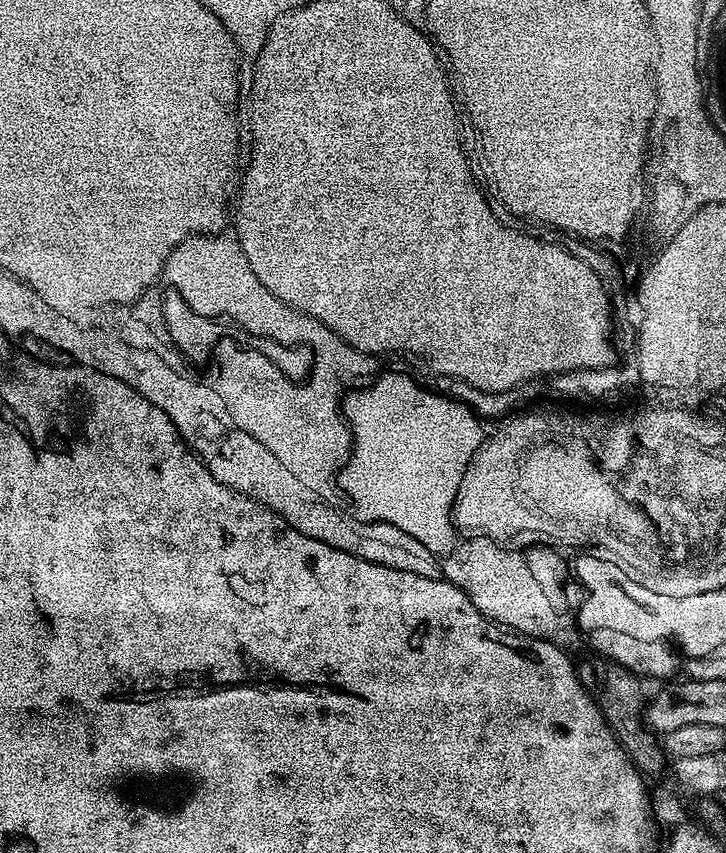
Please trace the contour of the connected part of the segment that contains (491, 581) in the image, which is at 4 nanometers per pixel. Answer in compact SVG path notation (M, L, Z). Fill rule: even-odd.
M546 552L514 553L516 558L510 558L508 553L506 556L508 562L476 562L472 568L466 562L450 562L443 579L461 588L476 609L497 626L538 640L551 640L561 646L576 643L576 618L570 610L570 601L562 598L560 592L563 557L550 556Z

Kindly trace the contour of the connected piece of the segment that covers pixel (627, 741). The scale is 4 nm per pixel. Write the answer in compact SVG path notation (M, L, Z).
M591 658L577 665L577 672L584 688L594 698L600 713L606 718L617 740L627 750L632 763L643 775L656 776L664 768L666 757L659 737L648 728L644 715L646 712L646 695L642 690L641 679L625 667L618 666L603 658Z

